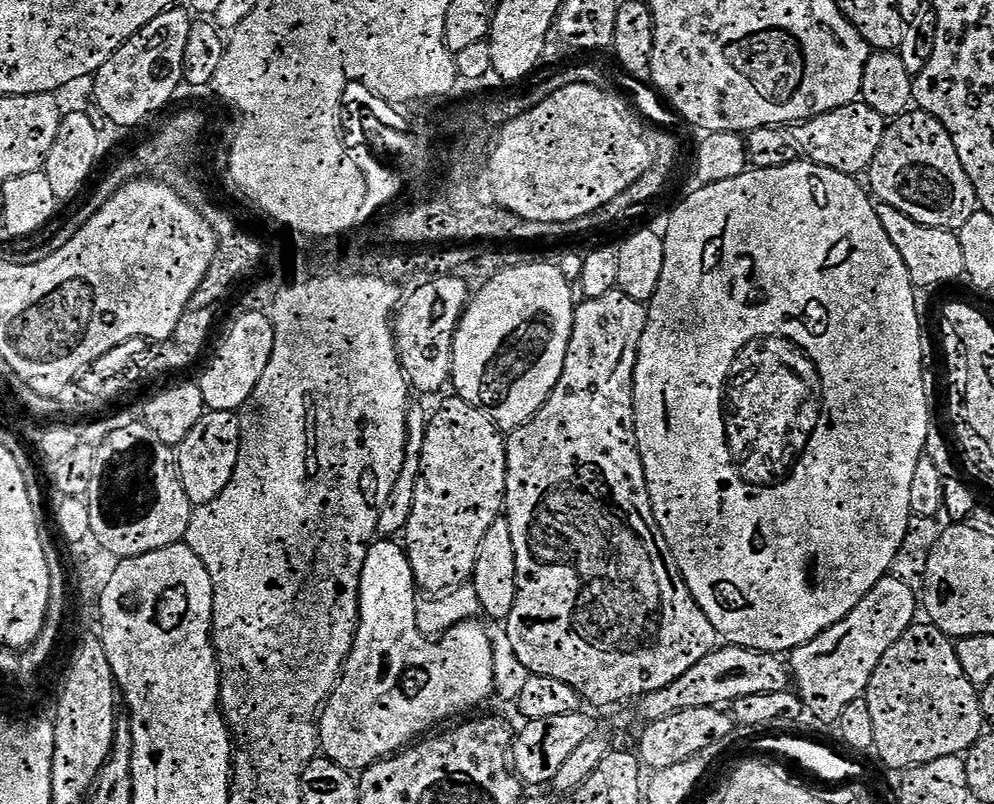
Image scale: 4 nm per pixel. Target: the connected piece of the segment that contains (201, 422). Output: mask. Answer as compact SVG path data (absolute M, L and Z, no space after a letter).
M205 411L204 416L198 418L198 426L194 426L194 430L190 430L190 434L186 434L186 438L178 445L174 456L186 498L190 498L193 506L214 502L218 494L226 490L234 474L234 466L238 466L239 453L239 415L235 412Z

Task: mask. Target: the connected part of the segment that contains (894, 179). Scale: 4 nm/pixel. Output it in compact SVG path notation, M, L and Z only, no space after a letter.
M909 110L885 127L882 146L878 146L878 154L874 154L866 180L871 195L879 203L902 210L902 214L922 226L959 233L970 214L978 211L974 182L970 182L966 166L962 166L962 158L958 158L958 150L954 150L946 126L942 126L938 118L919 110Z

